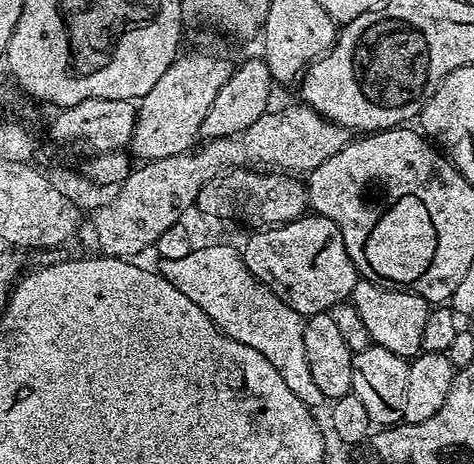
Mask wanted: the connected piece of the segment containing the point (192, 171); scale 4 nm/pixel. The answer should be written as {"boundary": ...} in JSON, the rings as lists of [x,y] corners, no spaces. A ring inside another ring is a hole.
{"boundary":[[[307,105],[285,106],[282,110],[270,109],[255,124],[248,126],[243,132],[232,134],[230,138],[211,138],[202,141],[191,150],[184,150],[175,156],[150,158],[140,163],[141,167],[130,169],[129,175],[121,183],[117,195],[105,207],[92,211],[93,238],[101,245],[100,253],[110,258],[136,259],[145,249],[156,247],[159,236],[171,224],[180,220],[183,208],[196,203],[199,190],[205,182],[213,177],[219,177],[226,170],[234,168],[272,168],[277,172],[292,172],[297,176],[308,175],[309,171],[319,168],[323,160],[335,156],[351,141],[351,131],[345,126],[335,124],[329,118],[323,117],[317,110]]]}

